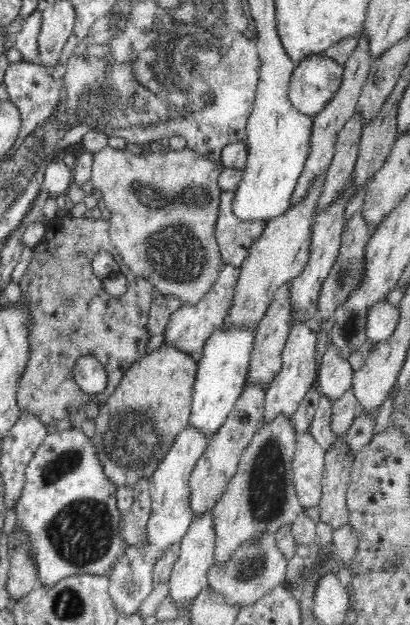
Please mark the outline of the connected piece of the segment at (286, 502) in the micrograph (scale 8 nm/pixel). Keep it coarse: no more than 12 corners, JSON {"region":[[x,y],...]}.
{"region":[[280,414],[241,452],[212,510],[213,560],[304,510],[294,489],[297,434]]}

